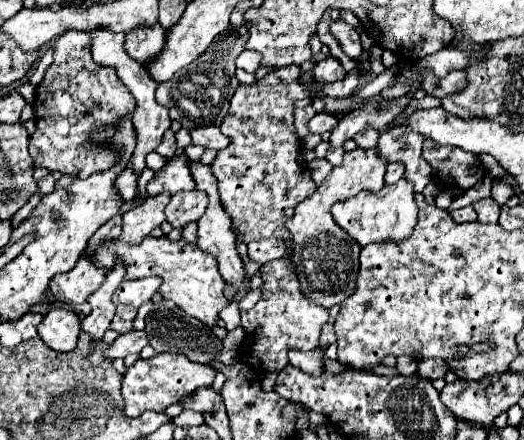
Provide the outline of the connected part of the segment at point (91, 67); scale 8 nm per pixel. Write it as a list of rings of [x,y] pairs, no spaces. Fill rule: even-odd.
[[[64,32],[64,36],[60,36],[54,42],[54,62],[52,66],[46,70],[42,82],[36,86],[36,98],[34,98],[34,122],[36,122],[36,132],[30,138],[30,156],[34,160],[36,166],[44,166],[50,172],[58,170],[62,174],[74,174],[80,178],[86,178],[94,172],[100,172],[104,168],[110,168],[112,162],[112,154],[106,148],[100,148],[96,144],[92,144],[90,134],[96,126],[104,126],[104,124],[112,124],[116,120],[120,120],[122,116],[126,116],[126,112],[130,114],[134,110],[134,98],[130,94],[130,90],[120,82],[120,78],[116,76],[114,68],[108,66],[100,66],[92,60],[90,54],[90,36],[86,32]],[[108,152],[108,162],[102,162],[102,154]]]

